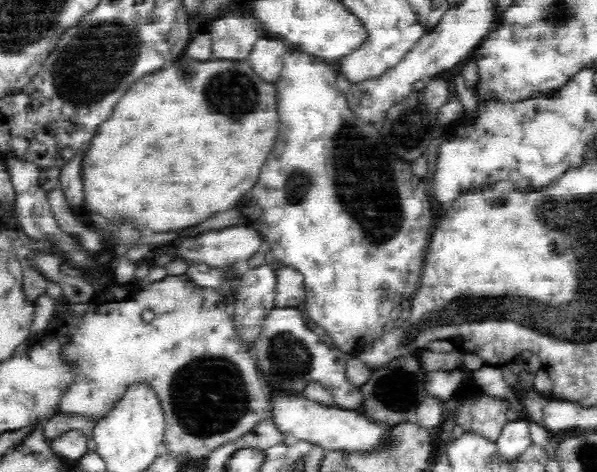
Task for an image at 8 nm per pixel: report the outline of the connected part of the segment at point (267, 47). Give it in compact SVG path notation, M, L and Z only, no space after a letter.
M262 33L248 57L251 66L264 80L277 82L282 67L282 57L290 47L283 40Z

